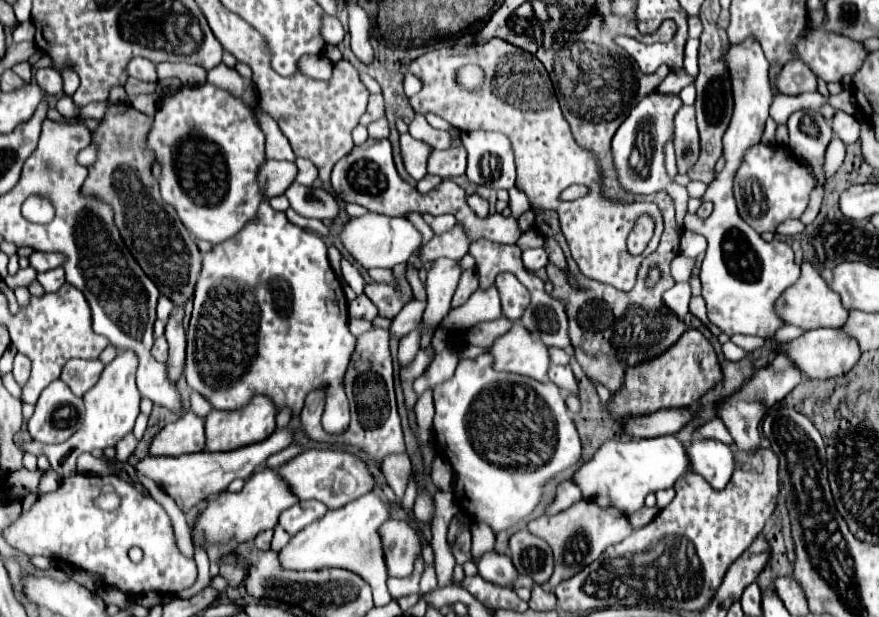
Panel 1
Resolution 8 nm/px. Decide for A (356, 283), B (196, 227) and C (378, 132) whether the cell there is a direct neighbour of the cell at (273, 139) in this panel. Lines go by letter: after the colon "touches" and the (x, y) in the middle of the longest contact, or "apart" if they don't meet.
A: apart
B: touches (264, 140)
C: apart

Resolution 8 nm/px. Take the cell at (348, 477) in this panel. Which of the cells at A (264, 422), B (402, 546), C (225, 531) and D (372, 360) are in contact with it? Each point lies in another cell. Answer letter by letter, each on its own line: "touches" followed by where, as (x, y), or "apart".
A: apart
B: apart
C: touches (287, 485)
D: touches (332, 446)

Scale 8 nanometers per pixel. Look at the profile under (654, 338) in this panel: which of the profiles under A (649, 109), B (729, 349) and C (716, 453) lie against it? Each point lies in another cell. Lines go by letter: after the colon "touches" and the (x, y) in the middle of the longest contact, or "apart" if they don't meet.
A: touches (664, 193)
B: apart
C: apart

